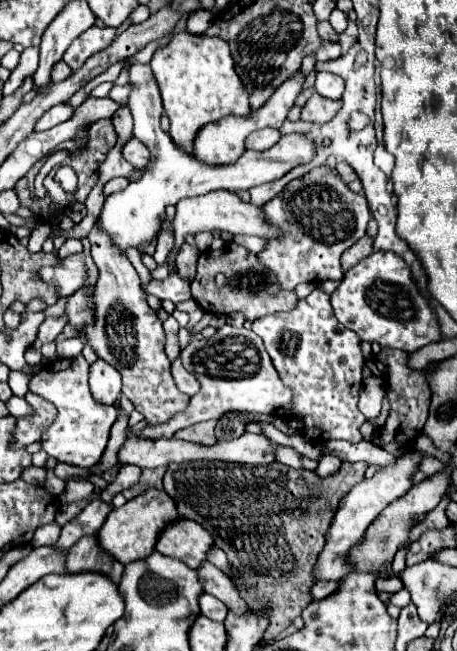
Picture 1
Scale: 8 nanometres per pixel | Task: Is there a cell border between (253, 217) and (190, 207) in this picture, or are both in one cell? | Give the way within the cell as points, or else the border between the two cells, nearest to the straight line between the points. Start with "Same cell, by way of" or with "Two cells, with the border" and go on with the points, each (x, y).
Same cell, by way of (237, 222)

